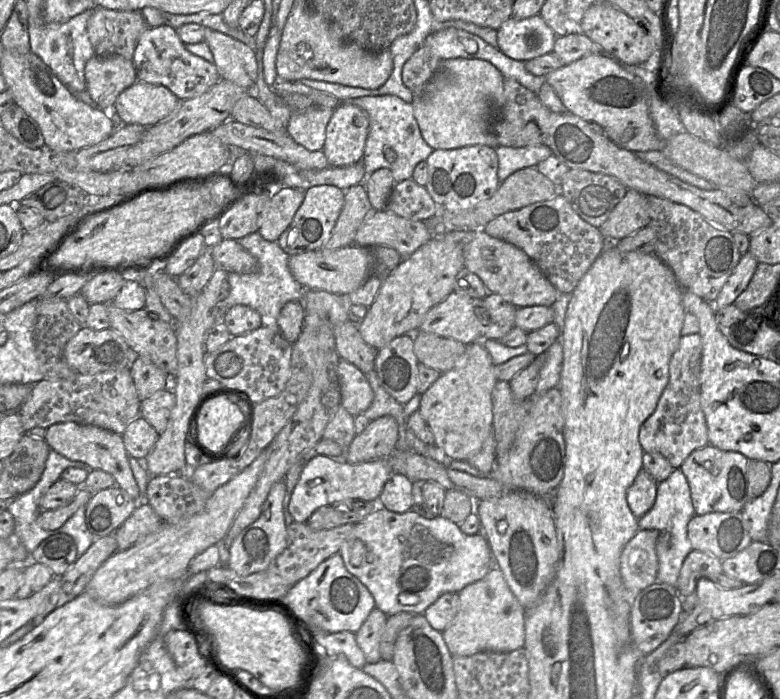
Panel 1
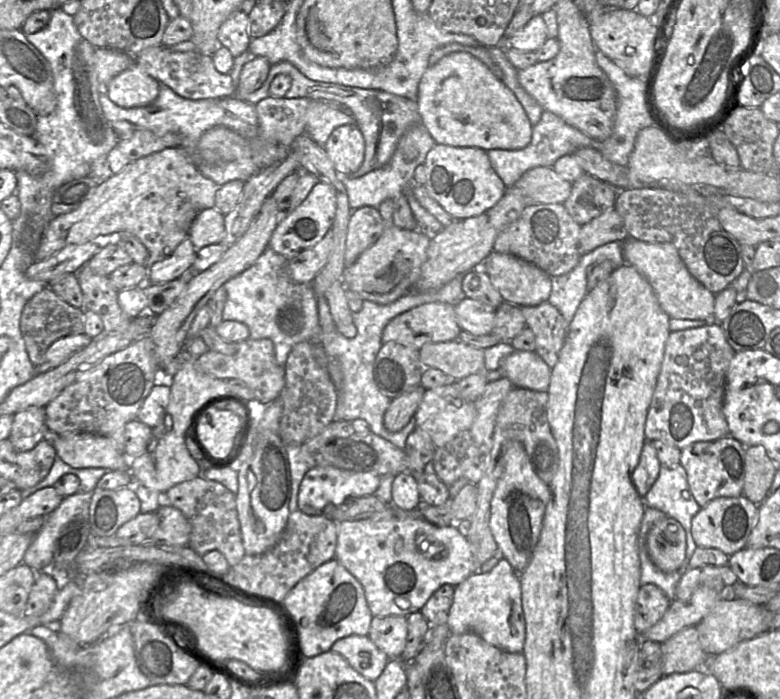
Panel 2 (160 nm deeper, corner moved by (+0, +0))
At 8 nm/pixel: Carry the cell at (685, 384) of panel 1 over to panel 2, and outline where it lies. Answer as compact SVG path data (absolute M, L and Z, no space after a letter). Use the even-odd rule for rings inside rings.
M720 323L671 332L646 417L646 440L661 440L681 450L694 442L715 441L728 436L723 399L727 370L735 353Z

